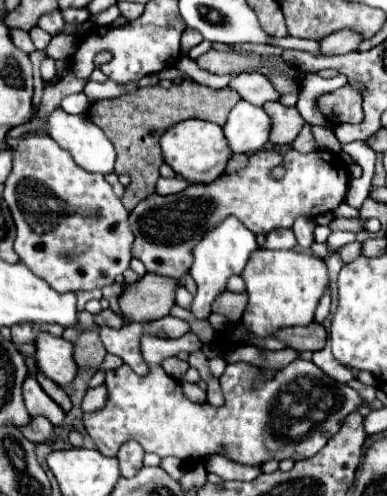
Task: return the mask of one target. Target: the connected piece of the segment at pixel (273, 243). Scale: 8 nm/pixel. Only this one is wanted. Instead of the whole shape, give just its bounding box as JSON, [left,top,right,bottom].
[264,228,296,250]

